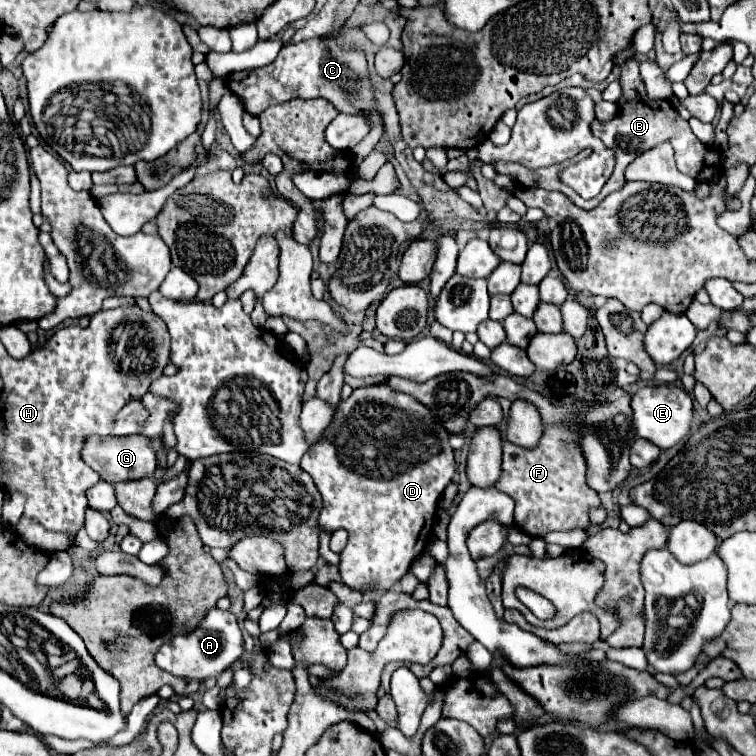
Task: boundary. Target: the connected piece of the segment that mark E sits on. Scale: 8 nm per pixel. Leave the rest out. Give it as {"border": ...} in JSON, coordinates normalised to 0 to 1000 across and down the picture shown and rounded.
{"border":[[[851,511],[837,521],[835,537],[837,537],[837,561],[843,569],[843,577],[864,585],[874,595],[893,590],[914,569],[917,532],[914,532],[914,524],[896,511],[869,511],[869,513]]]}

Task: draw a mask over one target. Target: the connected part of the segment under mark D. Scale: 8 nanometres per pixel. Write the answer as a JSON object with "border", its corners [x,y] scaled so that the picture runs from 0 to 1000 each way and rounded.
{"border":[[[504,505],[504,508],[478,511],[478,513],[467,516],[467,521],[459,529],[448,532],[448,537],[443,542],[443,550],[440,550],[440,558],[427,571],[422,585],[411,587],[411,593],[403,598],[403,603],[398,608],[398,619],[414,632],[419,648],[427,656],[427,672],[425,672],[425,680],[422,680],[422,698],[433,701],[433,704],[443,704],[448,698],[456,698],[462,704],[462,717],[454,725],[454,730],[448,733],[451,735],[451,743],[448,743],[451,767],[459,775],[464,775],[464,778],[472,778],[472,780],[480,780],[480,783],[491,783],[491,780],[515,780],[520,772],[525,772],[541,757],[544,743],[554,733],[560,733],[560,728],[562,728],[562,722],[565,722],[565,717],[570,712],[578,664],[581,664],[586,648],[591,646],[591,640],[599,635],[599,627],[602,627],[602,603],[599,603],[599,593],[594,590],[594,571],[581,558],[575,558],[575,553],[565,542],[565,537],[560,537],[554,529],[544,526],[541,521],[517,516],[517,511]]]}

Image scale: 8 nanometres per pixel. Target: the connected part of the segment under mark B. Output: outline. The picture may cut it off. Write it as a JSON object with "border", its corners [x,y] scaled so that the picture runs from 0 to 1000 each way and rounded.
{"border":[[[840,74],[829,77],[821,87],[821,130],[816,132],[816,140],[819,140],[819,151],[803,161],[792,161],[787,156],[787,161],[782,164],[782,172],[787,177],[787,183],[792,183],[803,196],[813,198],[816,204],[816,217],[813,217],[813,225],[808,230],[808,235],[803,238],[800,249],[795,251],[792,259],[787,259],[784,265],[771,265],[766,257],[761,257],[753,246],[742,243],[737,230],[739,225],[745,225],[747,220],[755,217],[755,212],[750,214],[742,214],[742,217],[734,217],[734,220],[726,220],[726,222],[710,222],[710,225],[697,225],[697,230],[705,235],[708,246],[718,249],[718,251],[737,251],[742,257],[747,257],[761,272],[771,275],[771,278],[782,278],[787,275],[803,257],[819,251],[824,243],[827,243],[827,235],[824,235],[824,228],[827,228],[827,220],[837,214],[837,209],[843,209],[843,204],[858,198],[861,193],[869,193],[869,190],[877,190],[877,188],[888,188],[890,196],[893,196],[893,206],[896,206],[896,222],[898,228],[919,235],[922,241],[940,241],[951,225],[954,225],[954,201],[946,198],[946,196],[938,196],[933,193],[930,188],[922,185],[922,180],[914,175],[911,164],[896,151],[896,146],[890,143],[890,138],[885,132],[861,132],[856,130],[856,122],[853,122],[853,114],[851,114],[851,106],[845,101],[845,82],[840,79]]]}

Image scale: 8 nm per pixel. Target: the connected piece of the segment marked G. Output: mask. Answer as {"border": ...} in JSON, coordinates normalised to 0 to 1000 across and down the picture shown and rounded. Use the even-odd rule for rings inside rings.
{"border":[[[123,574],[110,587],[107,601],[110,601],[110,608],[115,611],[115,616],[120,616],[134,630],[134,635],[139,635],[144,640],[155,640],[155,638],[165,638],[165,635],[184,635],[189,630],[202,630],[202,624],[208,619],[208,603],[205,603],[205,595],[200,593],[200,582],[189,579],[187,574],[163,577],[163,579],[152,579],[152,577],[131,579]]]}

